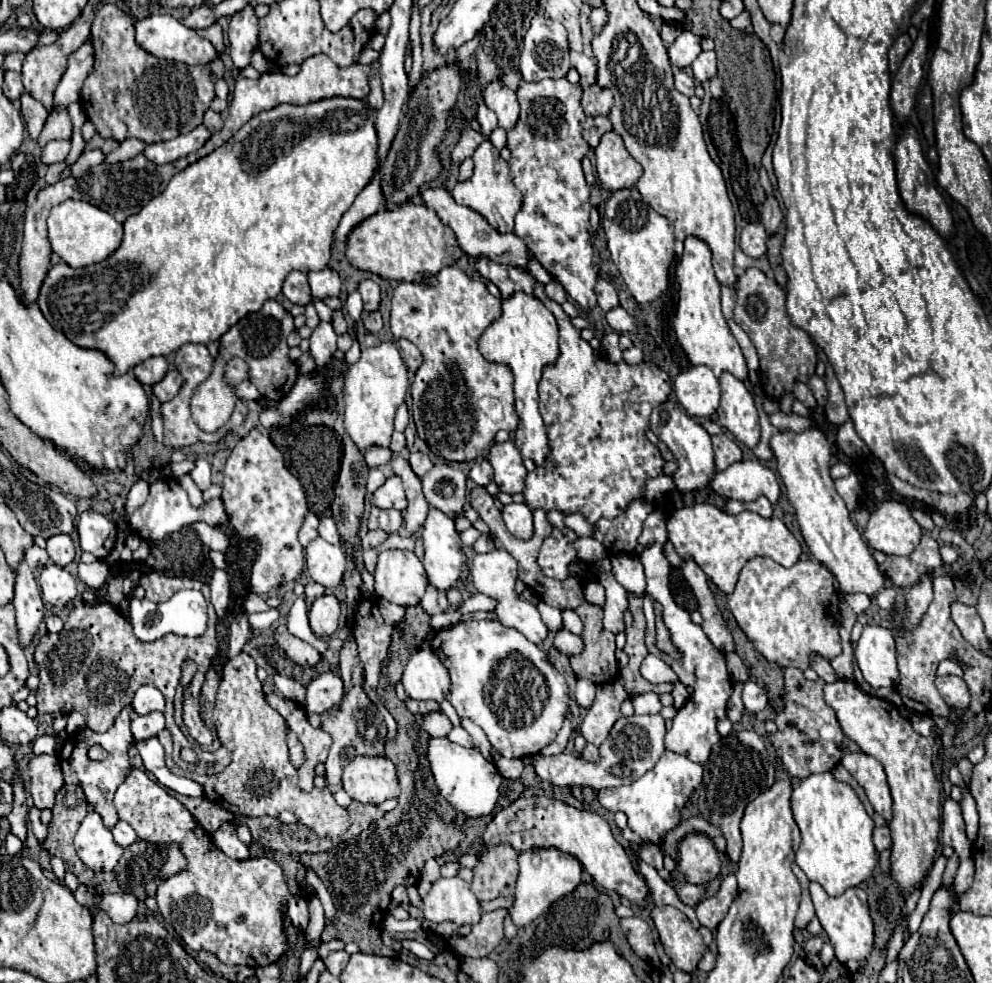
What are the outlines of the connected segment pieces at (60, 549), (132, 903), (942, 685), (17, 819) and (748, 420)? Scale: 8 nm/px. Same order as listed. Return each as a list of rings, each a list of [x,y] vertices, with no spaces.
[[[52,535],[48,541],[46,541],[46,551],[50,555],[50,559],[60,565],[60,567],[66,567],[68,563],[74,561],[74,543],[70,539],[70,535]]]
[[[108,893],[100,901],[100,909],[114,923],[128,923],[136,917],[138,899],[132,893]]]
[[[946,675],[946,677],[938,677],[936,679],[936,687],[940,691],[940,695],[944,697],[944,701],[952,707],[960,707],[960,709],[968,709],[970,705],[970,693],[966,683],[956,677],[956,675]]]
[[[20,783],[14,785],[14,809],[12,813],[8,815],[8,821],[10,821],[10,829],[12,833],[16,833],[22,843],[26,843],[26,815],[28,815],[28,805],[26,805],[26,793],[22,789]]]
[[[730,373],[720,375],[722,401],[718,407],[718,423],[728,429],[742,445],[756,447],[760,441],[758,411],[752,393],[746,385]]]

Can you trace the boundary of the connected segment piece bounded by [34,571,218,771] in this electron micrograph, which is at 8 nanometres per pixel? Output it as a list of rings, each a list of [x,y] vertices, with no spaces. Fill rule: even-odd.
[[[150,571],[150,573],[144,573],[139,580],[139,585],[145,589],[145,598],[154,602],[164,602],[166,599],[170,599],[176,591],[184,589],[186,587],[186,581],[182,579],[188,579],[188,589],[202,589],[202,593],[206,595],[206,601],[208,605],[208,623],[206,633],[198,639],[188,639],[188,637],[178,637],[178,635],[166,635],[154,643],[142,643],[134,637],[132,633],[132,626],[128,619],[119,613],[119,610],[108,602],[98,603],[96,605],[84,605],[84,607],[74,607],[72,613],[68,615],[68,621],[64,623],[64,629],[60,633],[48,633],[44,637],[40,637],[38,645],[36,645],[36,651],[34,651],[34,661],[38,665],[38,677],[40,677],[40,687],[38,691],[34,693],[36,695],[36,709],[40,713],[70,713],[70,711],[78,711],[86,717],[86,723],[90,729],[94,729],[96,733],[104,733],[106,729],[110,729],[110,725],[114,723],[114,717],[118,715],[118,709],[126,707],[132,703],[132,697],[134,697],[134,691],[138,689],[138,685],[154,685],[166,699],[166,719],[168,719],[168,725],[166,729],[172,733],[172,739],[174,739],[174,761],[178,767],[182,769],[192,769],[190,763],[186,763],[182,757],[180,757],[180,751],[182,747],[192,747],[192,743],[184,737],[184,733],[178,729],[178,725],[174,723],[174,709],[172,709],[172,701],[174,701],[174,693],[176,693],[176,687],[180,683],[180,677],[182,677],[182,663],[186,659],[192,659],[194,663],[198,663],[198,669],[206,669],[210,667],[210,661],[212,657],[216,655],[216,611],[212,607],[210,602],[210,589],[208,584],[200,583],[192,577],[178,577],[178,575],[168,575],[168,573],[162,573],[162,571]],[[106,661],[104,669],[102,671],[96,671],[92,673],[92,665],[94,663],[102,663]]]

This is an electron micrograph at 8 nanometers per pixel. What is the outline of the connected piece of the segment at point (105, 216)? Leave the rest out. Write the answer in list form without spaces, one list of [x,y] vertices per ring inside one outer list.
[[[68,199],[56,205],[48,217],[48,241],[54,253],[62,257],[70,267],[86,267],[104,261],[122,243],[122,223],[118,223],[110,213],[86,203]]]

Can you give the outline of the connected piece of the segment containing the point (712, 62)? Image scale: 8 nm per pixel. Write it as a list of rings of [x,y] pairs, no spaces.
[[[702,51],[696,61],[692,63],[692,71],[694,71],[694,79],[698,79],[700,83],[712,79],[716,75],[716,53],[714,51]]]

